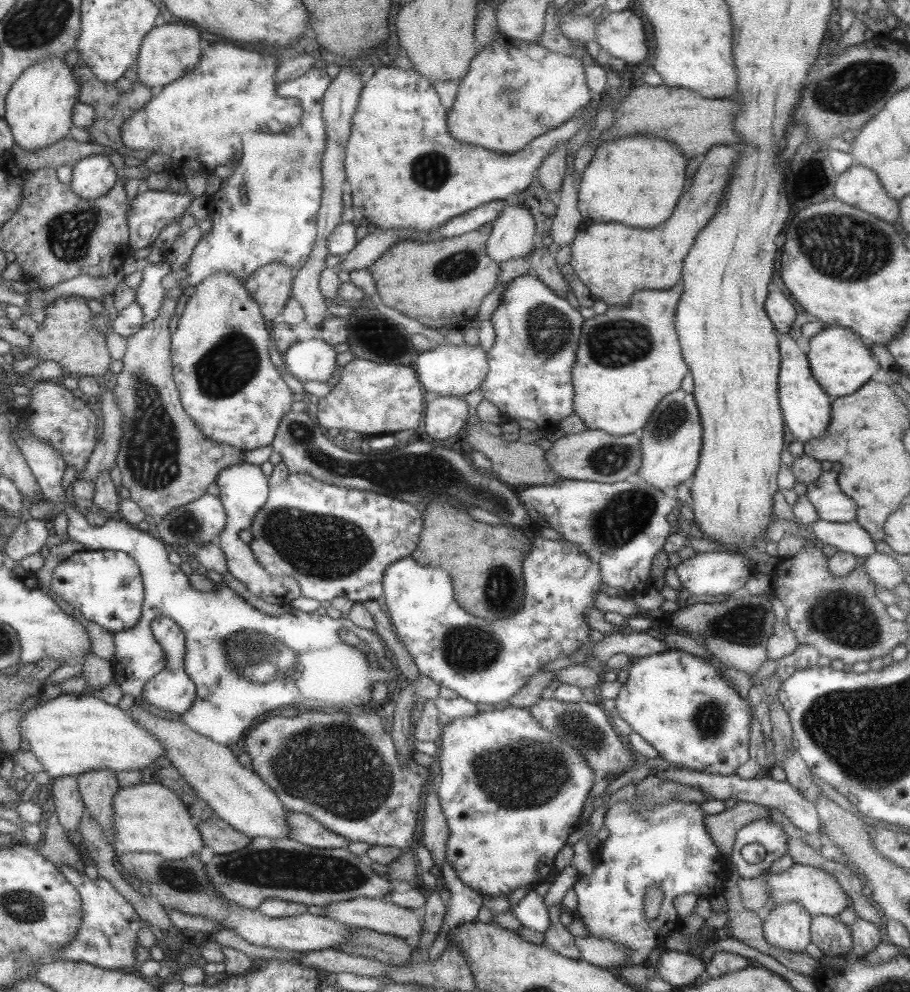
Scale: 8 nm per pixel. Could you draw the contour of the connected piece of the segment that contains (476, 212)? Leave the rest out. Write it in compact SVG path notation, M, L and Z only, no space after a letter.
M500 200L490 201L477 206L467 213L450 219L448 223L444 223L444 225L438 229L438 234L446 239L466 234L466 232L472 230L478 230L484 223L494 222L506 205L508 205L506 200Z

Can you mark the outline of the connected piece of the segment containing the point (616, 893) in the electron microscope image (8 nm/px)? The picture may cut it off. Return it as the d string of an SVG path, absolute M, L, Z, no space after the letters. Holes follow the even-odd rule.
M636 796L632 804L626 799L618 801L605 816L603 824L609 830L609 836L601 842L601 846L594 853L594 871L588 875L580 874L573 889L578 898L575 917L586 924L588 935L610 939L618 945L628 949L628 962L614 964L609 970L620 972L622 967L639 965L648 961L650 952L656 948L658 937L670 937L678 933L682 917L678 914L673 898L680 894L694 894L698 898L707 898L710 894L721 893L723 884L731 877L729 871L729 857L722 855L716 843L710 837L704 819L707 815L701 810L701 803L672 801L661 804L652 803L648 799ZM648 887L660 887L664 892L664 902L656 918L644 916L644 895Z

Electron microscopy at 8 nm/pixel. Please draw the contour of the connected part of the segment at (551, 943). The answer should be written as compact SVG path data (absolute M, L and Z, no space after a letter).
M561 902L550 907L549 916L552 924L544 933L546 946L565 957L580 960L582 955L580 955L580 949L576 946L575 936L560 922L560 914L562 914Z

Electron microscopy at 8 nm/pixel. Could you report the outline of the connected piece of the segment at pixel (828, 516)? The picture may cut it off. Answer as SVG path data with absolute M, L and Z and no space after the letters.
M833 469L807 484L808 500L816 507L820 519L829 522L848 523L857 521L857 504L838 484L838 473Z

